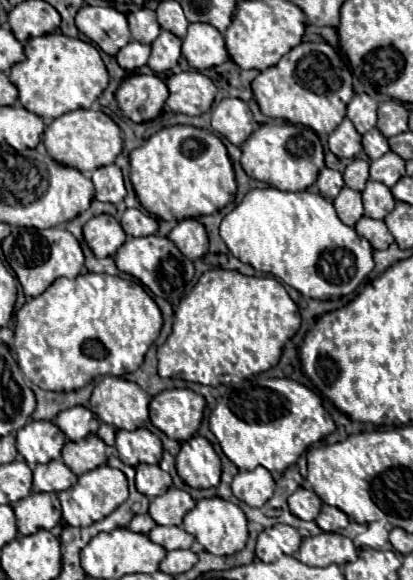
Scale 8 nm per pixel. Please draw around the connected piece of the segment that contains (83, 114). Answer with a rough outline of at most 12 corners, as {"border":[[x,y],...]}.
{"border":[[76,109],[44,131],[48,155],[78,171],[114,163],[120,127]]}

